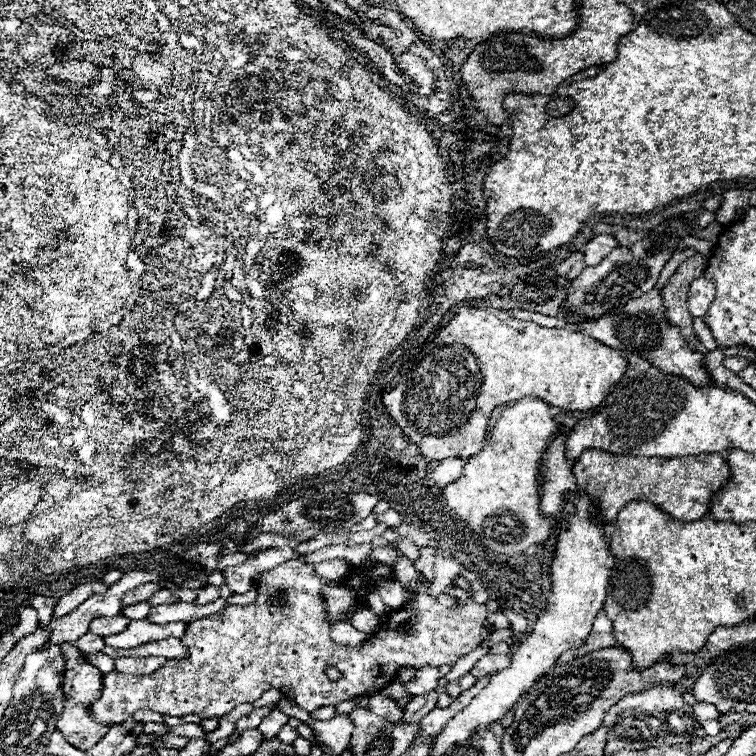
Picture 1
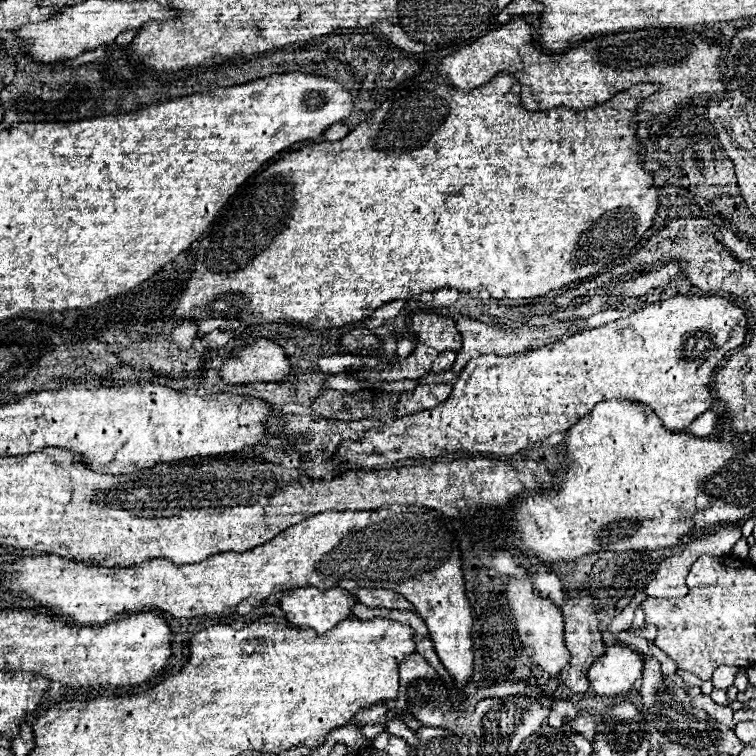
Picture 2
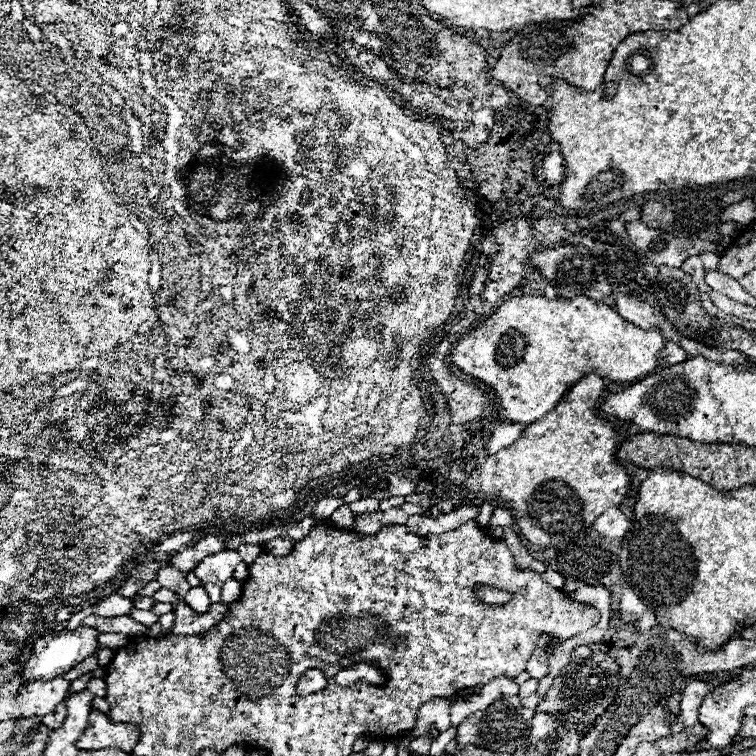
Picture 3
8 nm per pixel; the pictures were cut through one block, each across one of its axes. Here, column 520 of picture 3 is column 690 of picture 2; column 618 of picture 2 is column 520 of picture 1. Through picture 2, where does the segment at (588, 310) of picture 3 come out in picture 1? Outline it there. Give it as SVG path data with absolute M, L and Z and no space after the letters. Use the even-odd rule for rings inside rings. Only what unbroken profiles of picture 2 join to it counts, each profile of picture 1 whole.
M458 306L454 308L454 314L452 318L448 320L446 326L440 328L438 336L428 344L428 348L424 350L424 356L422 356L422 368L430 368L428 372L424 370L416 370L412 374L406 374L406 378L402 378L398 382L398 386L394 390L390 390L388 394L384 394L382 398L382 404L386 406L386 412L396 420L396 424L406 432L406 436L418 444L418 452L422 456L426 456L426 460L444 460L444 458L450 458L450 456L460 456L460 458L470 458L474 456L476 452L480 452L486 444L486 432L488 432L488 418L490 418L490 412L500 406L500 404L508 404L508 402L514 402L514 400L520 400L524 396L536 396L536 398L542 398L542 400L548 400L548 404L552 406L558 406L562 410L592 410L596 406L602 404L602 400L610 394L612 386L624 376L626 372L626 366L628 366L628 360L622 356L622 352L582 334L582 332L572 332L568 328L544 328L536 322L526 322L526 320L518 320L514 316L510 316L508 312L502 312L498 308L488 308L488 306Z

